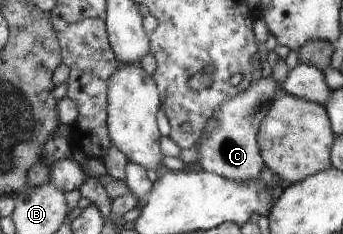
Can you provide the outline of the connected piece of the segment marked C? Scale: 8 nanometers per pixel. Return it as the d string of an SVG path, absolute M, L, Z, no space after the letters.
M262 77L256 83L250 82L248 89L238 93L236 97L230 97L220 105L220 109L214 113L214 121L218 127L210 131L210 135L200 142L198 149L198 163L208 173L215 173L224 179L236 181L236 183L248 183L260 179L260 171L264 167L264 160L260 157L258 125L263 123L268 110L277 98L278 87L274 79Z

